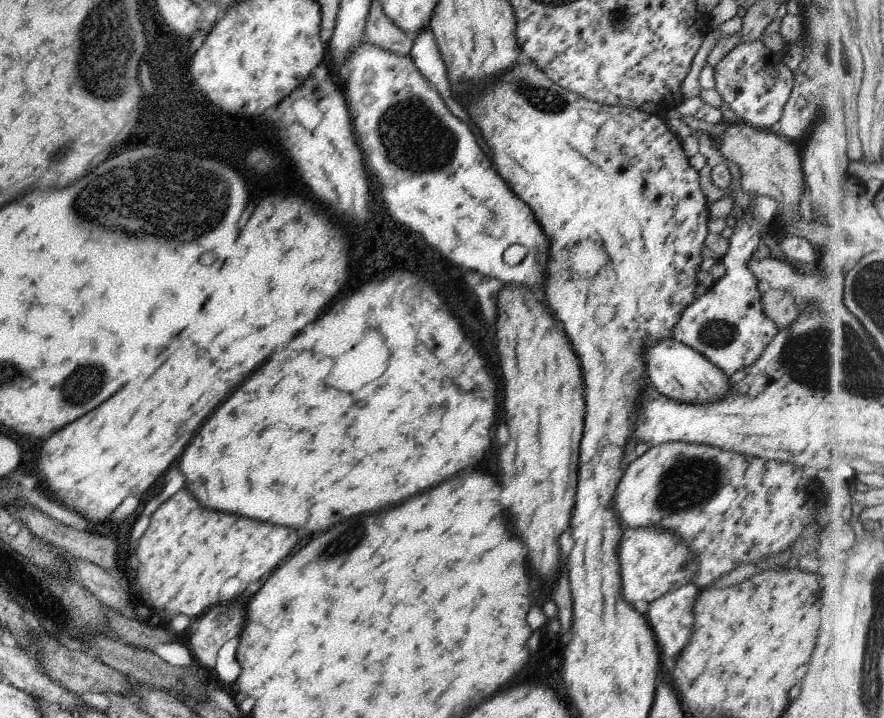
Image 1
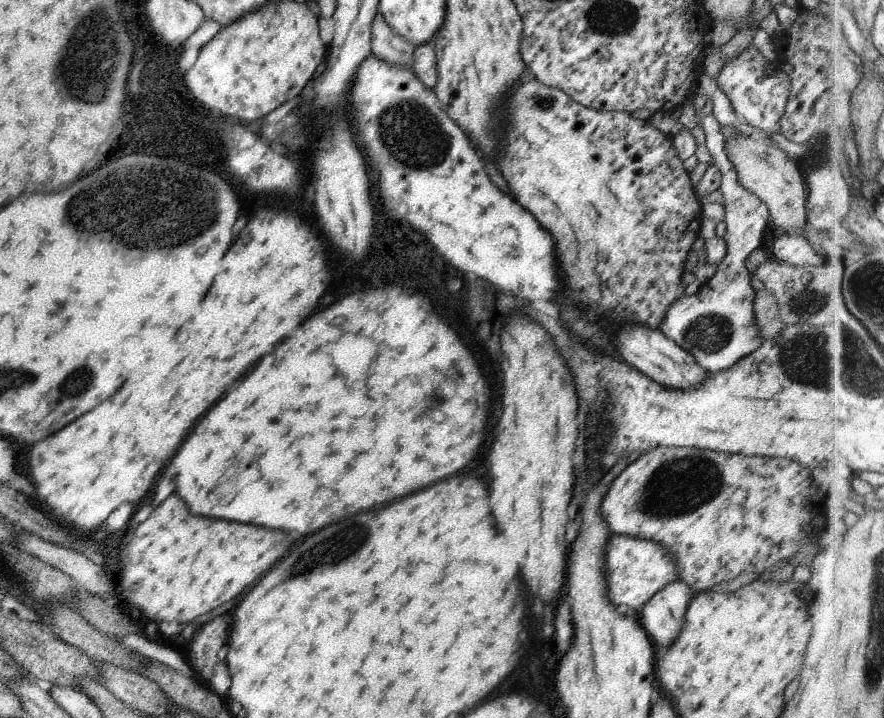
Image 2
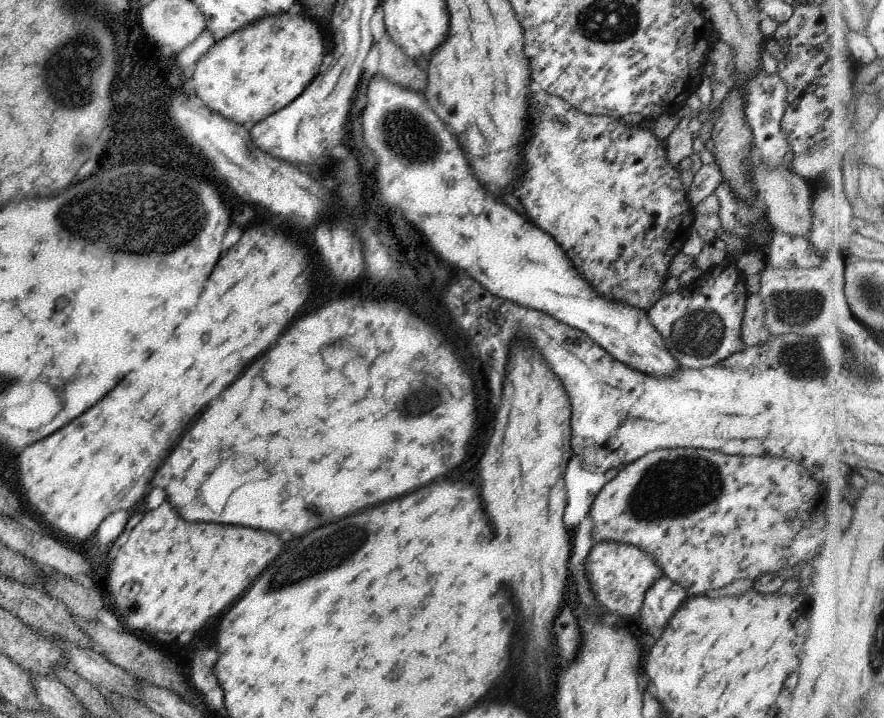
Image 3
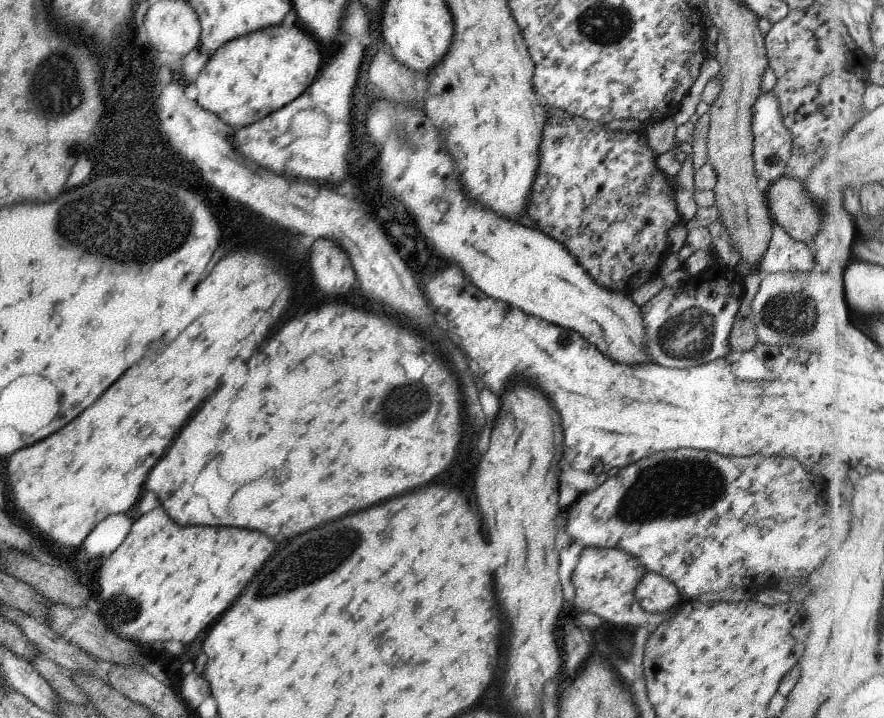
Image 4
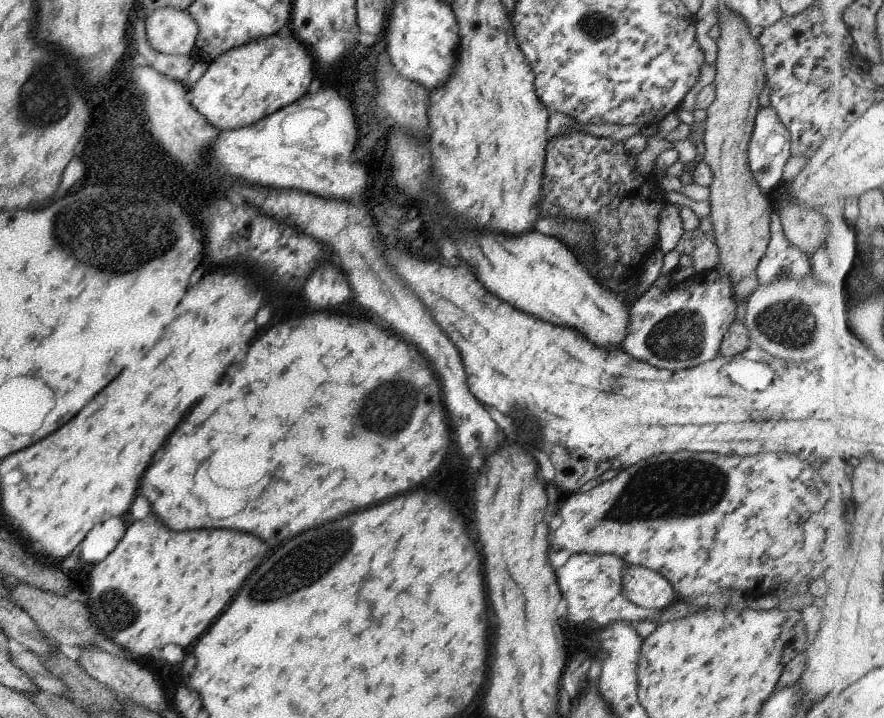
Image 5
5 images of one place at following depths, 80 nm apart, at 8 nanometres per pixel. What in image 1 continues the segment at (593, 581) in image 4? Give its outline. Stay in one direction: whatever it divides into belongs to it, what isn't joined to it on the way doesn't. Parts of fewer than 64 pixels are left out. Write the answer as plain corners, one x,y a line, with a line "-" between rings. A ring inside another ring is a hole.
635,527
623,530
619,543
619,564
623,598
633,602
651,602
687,583
693,583
696,556
681,539
663,527

